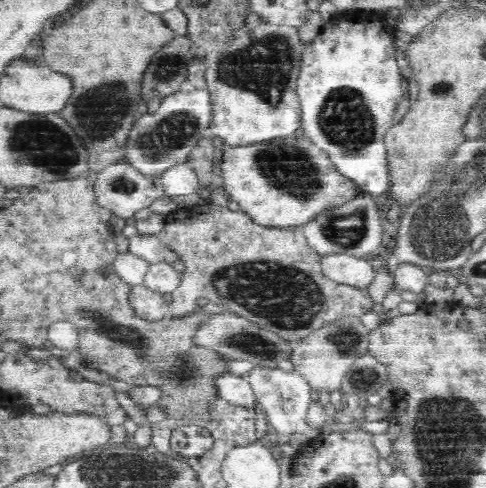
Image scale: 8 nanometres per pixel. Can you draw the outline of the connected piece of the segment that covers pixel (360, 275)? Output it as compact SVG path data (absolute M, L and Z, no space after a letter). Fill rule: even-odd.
M333 254L322 257L325 275L340 284L356 288L367 288L375 279L377 260L347 254Z

